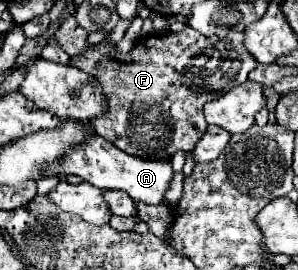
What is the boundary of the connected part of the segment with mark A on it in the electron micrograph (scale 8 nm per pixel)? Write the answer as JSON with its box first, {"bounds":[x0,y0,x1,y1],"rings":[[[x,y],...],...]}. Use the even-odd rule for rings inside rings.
{"bounds":[50,136,174,206],"rings":[[[102,136],[88,138],[82,146],[76,146],[70,154],[66,154],[66,158],[62,158],[62,162],[54,164],[50,172],[60,176],[76,174],[100,190],[124,190],[132,200],[140,200],[152,206],[164,204],[164,194],[168,192],[174,178],[170,158],[136,158],[118,150]]]}

